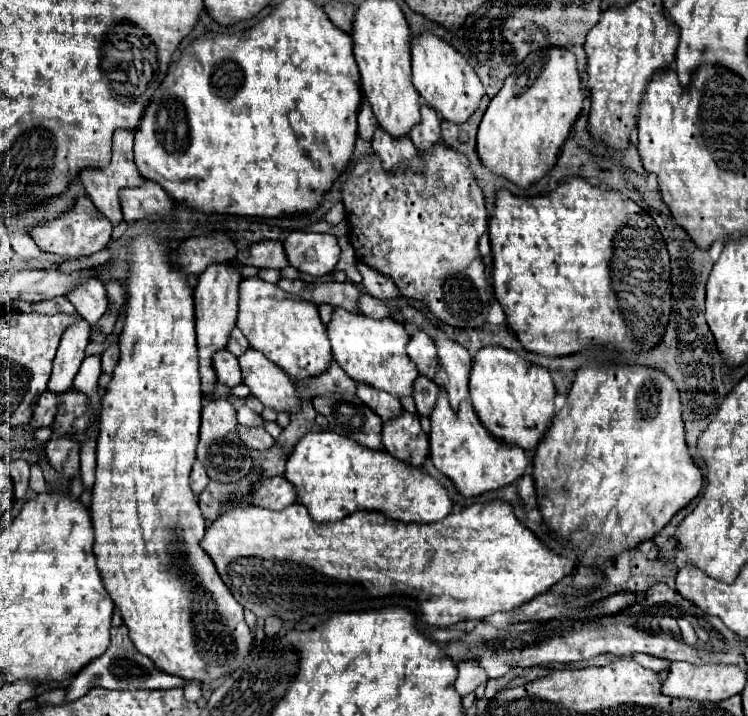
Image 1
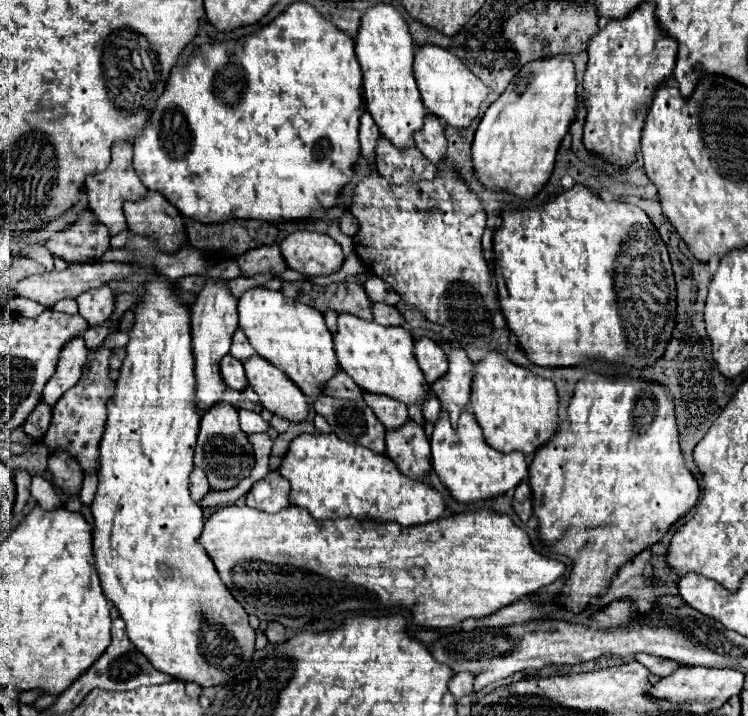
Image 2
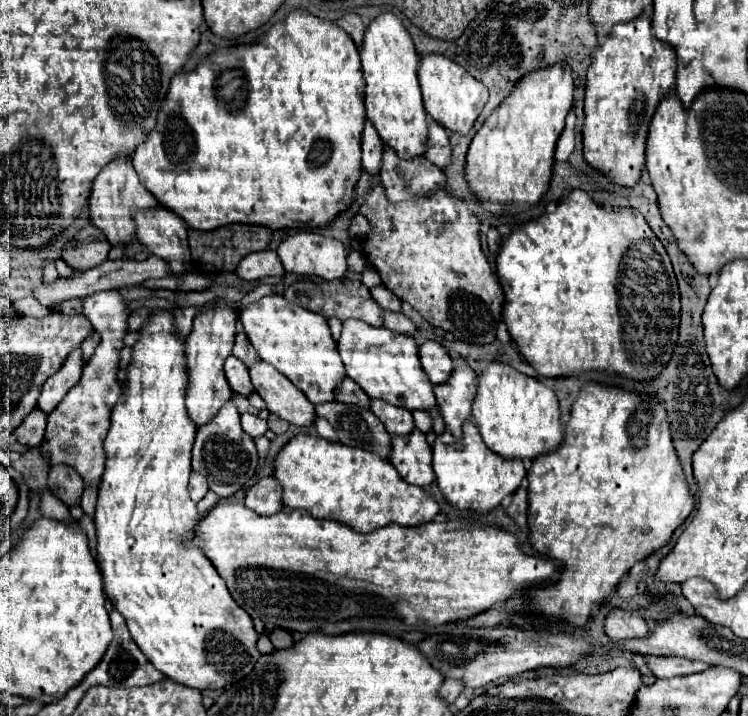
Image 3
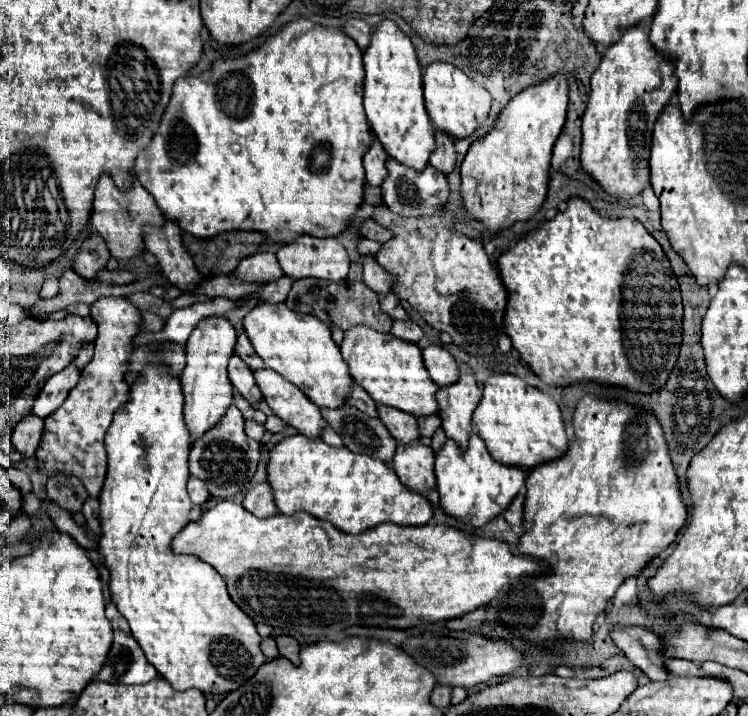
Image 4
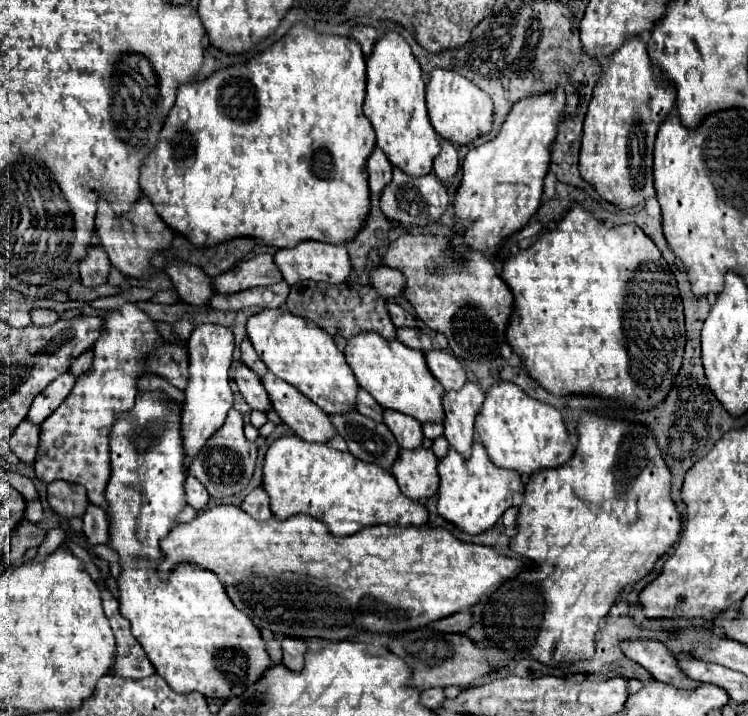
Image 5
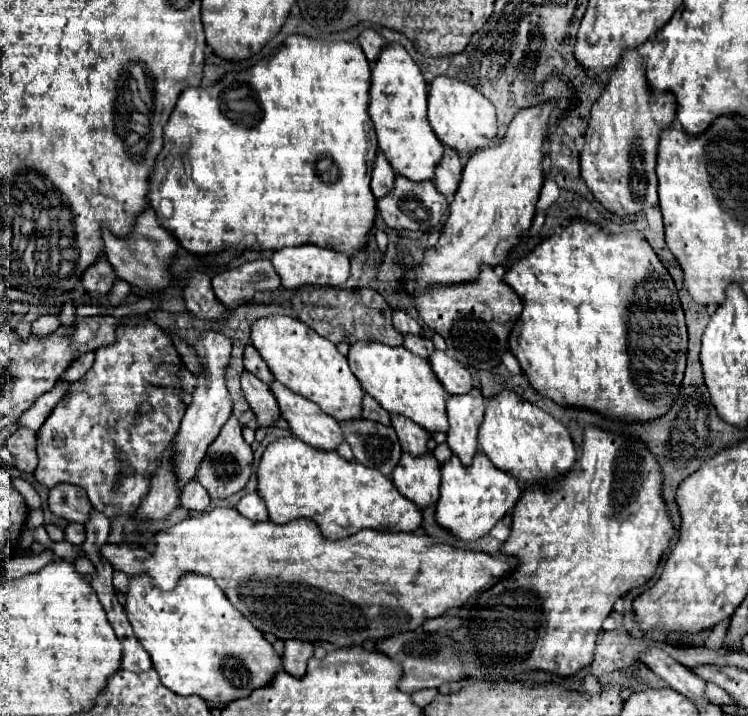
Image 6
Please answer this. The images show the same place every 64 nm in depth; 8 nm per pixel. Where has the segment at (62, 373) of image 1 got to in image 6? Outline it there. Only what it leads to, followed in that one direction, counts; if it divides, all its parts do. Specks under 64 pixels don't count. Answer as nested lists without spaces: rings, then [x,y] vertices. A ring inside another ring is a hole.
[[[56,382],[52,390],[48,390],[46,394],[42,394],[30,410],[26,410],[20,416],[20,426],[28,426],[30,430],[40,430],[40,426],[46,422],[46,418],[50,416],[50,412],[54,410],[54,406],[64,398],[64,394],[68,392],[70,384],[68,382]]]

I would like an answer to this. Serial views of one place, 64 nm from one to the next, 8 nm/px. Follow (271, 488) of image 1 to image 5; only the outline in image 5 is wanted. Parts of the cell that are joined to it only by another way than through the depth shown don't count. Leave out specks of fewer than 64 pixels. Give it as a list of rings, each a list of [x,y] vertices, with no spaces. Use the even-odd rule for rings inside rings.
[[[262,486],[254,488],[242,502],[242,510],[248,512],[252,518],[258,518],[258,520],[268,520],[272,518],[272,510],[270,510],[270,500],[268,500],[268,494]]]

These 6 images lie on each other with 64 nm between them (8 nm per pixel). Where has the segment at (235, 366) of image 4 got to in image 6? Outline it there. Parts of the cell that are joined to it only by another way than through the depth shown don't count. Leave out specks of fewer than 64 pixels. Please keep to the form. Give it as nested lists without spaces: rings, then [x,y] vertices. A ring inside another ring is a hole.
[[[248,370],[242,372],[240,384],[242,384],[242,392],[244,392],[250,408],[252,408],[254,414],[258,416],[260,426],[272,426],[274,420],[276,420],[280,414],[278,414],[276,398],[272,396],[270,388],[268,388],[260,378],[256,378],[254,374],[250,374]]]

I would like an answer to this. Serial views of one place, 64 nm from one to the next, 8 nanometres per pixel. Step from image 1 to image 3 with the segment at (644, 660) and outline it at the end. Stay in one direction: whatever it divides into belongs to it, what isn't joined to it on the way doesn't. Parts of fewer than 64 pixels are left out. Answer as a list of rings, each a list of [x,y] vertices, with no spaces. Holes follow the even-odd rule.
[[[644,656],[644,660],[656,678],[672,678],[672,676],[692,674],[692,672],[708,668],[708,664],[704,664],[704,662],[692,662],[692,660],[684,660],[684,658]]]

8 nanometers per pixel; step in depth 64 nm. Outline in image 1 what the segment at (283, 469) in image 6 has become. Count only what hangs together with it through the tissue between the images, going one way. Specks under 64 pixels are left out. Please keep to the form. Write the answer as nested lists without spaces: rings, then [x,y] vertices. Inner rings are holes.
[[[312,432],[306,434],[292,450],[286,462],[284,474],[298,490],[298,502],[304,504],[310,516],[316,522],[336,522],[352,512],[358,510],[380,510],[392,518],[404,522],[438,522],[444,520],[452,512],[452,500],[446,488],[432,478],[430,474],[422,472],[416,466],[408,466],[406,462],[394,458],[386,450],[370,450],[346,436],[334,432]]]

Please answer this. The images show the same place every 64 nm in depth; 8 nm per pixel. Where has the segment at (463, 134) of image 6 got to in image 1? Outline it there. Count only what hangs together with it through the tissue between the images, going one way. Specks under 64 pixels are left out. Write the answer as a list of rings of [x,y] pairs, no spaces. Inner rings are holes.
[[[432,32],[412,38],[412,82],[428,106],[450,122],[466,122],[484,96],[484,86],[460,52]]]

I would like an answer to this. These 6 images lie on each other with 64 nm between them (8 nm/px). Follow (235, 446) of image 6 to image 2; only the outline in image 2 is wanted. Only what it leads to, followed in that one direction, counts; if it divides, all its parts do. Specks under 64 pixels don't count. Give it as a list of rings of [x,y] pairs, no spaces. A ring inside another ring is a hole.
[[[218,402],[202,414],[194,464],[206,472],[208,482],[214,490],[234,488],[240,480],[250,476],[250,470],[254,468],[254,452],[246,440],[246,434],[238,426],[238,410],[232,404]]]

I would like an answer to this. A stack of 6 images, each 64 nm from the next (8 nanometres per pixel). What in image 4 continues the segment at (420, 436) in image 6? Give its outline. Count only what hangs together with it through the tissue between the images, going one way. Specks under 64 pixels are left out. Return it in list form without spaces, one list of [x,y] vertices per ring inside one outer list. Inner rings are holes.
[[[378,404],[378,418],[384,422],[388,432],[402,444],[408,444],[408,442],[412,442],[412,440],[416,440],[420,436],[416,418],[412,414],[408,414],[408,412],[396,410],[392,406]]]

